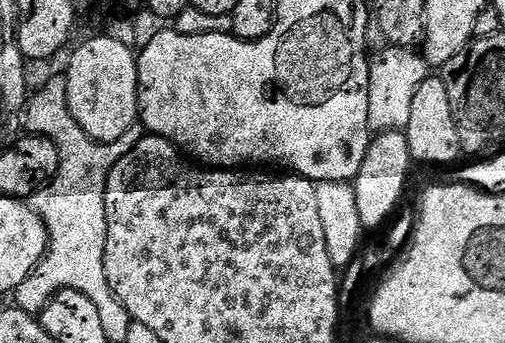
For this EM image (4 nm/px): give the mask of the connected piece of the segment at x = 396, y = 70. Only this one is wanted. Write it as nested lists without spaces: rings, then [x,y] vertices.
[[[385,45],[368,60],[370,73],[370,117],[368,126],[373,132],[403,131],[410,125],[410,108],[414,105],[422,81],[430,77],[428,63],[419,50],[411,47]]]

